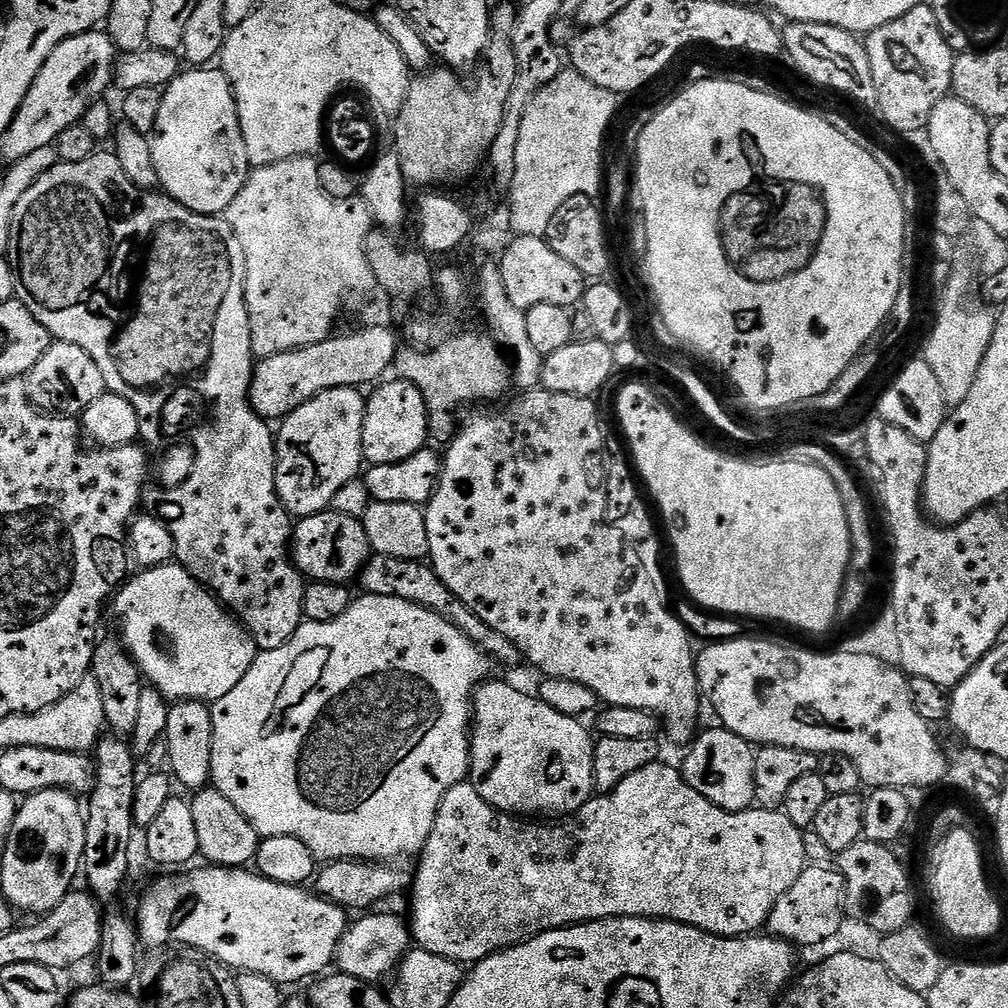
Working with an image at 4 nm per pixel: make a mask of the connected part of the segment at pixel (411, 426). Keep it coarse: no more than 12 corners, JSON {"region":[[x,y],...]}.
{"region":[[385,379],[364,405],[362,454],[393,464],[430,440],[422,390]]}

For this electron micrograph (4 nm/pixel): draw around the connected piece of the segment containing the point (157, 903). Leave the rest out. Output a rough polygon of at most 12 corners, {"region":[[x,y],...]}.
{"region":[[247,867],[154,881],[143,943],[281,986],[335,961],[346,912]]}

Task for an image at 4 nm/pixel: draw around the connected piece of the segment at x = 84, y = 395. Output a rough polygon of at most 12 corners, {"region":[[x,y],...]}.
{"region":[[53,342],[26,373],[49,414],[83,414],[106,391],[98,362]]}

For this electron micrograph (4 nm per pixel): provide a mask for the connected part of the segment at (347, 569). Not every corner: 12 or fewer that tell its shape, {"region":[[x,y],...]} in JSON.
{"region":[[355,516],[295,521],[290,559],[309,581],[348,584],[369,555]]}

